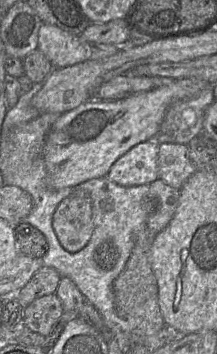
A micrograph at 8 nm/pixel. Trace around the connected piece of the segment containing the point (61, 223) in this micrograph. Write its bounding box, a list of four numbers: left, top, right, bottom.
[52,194,94,253]

